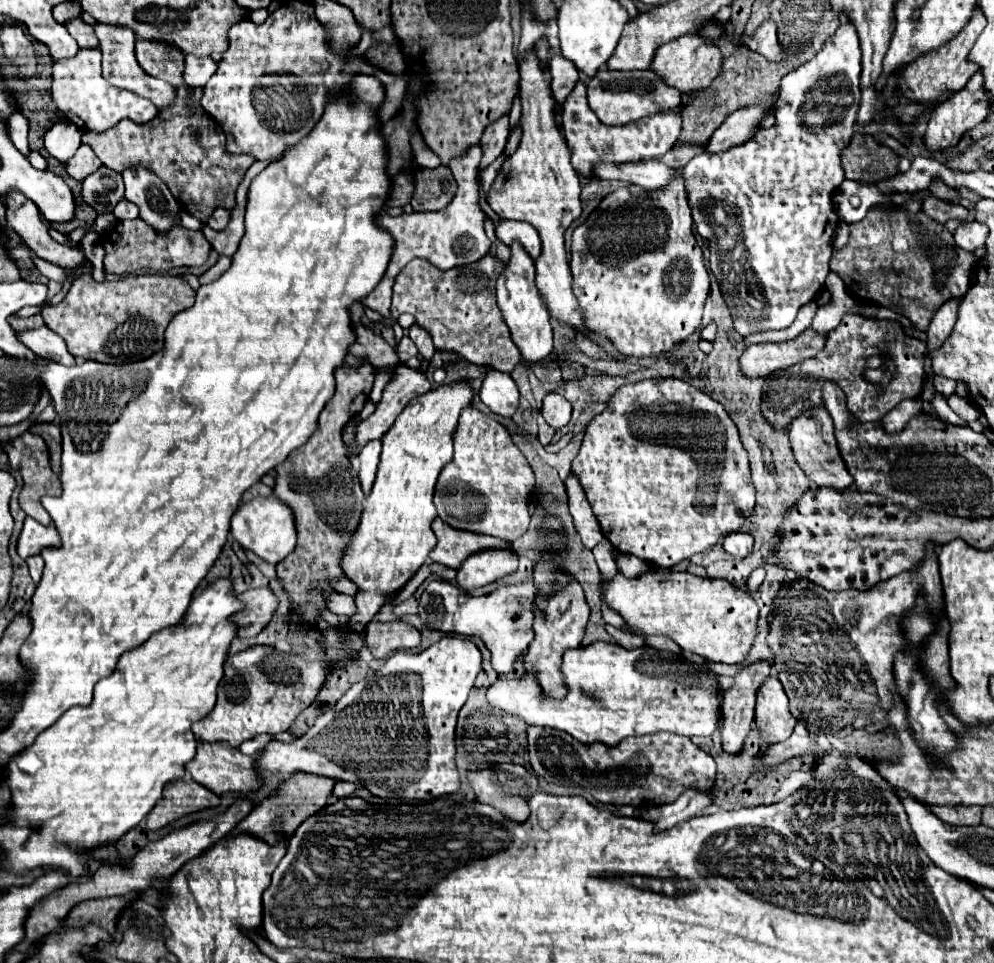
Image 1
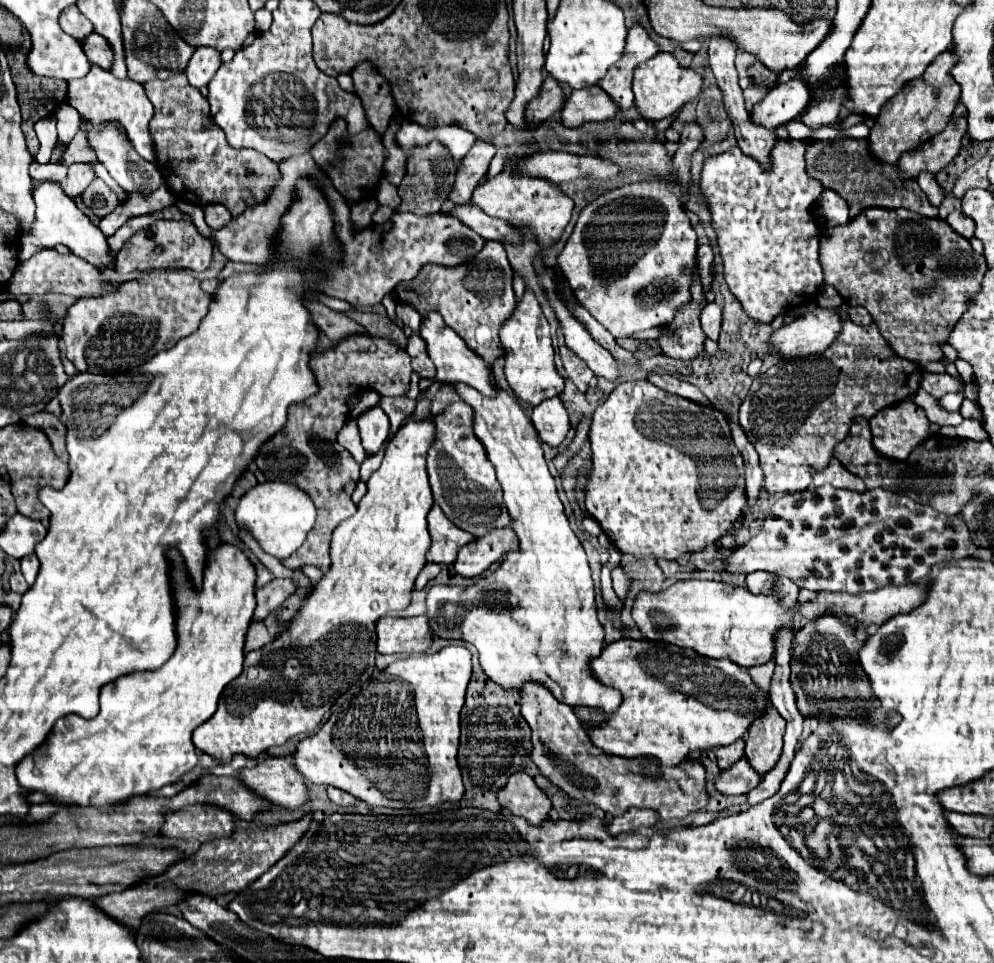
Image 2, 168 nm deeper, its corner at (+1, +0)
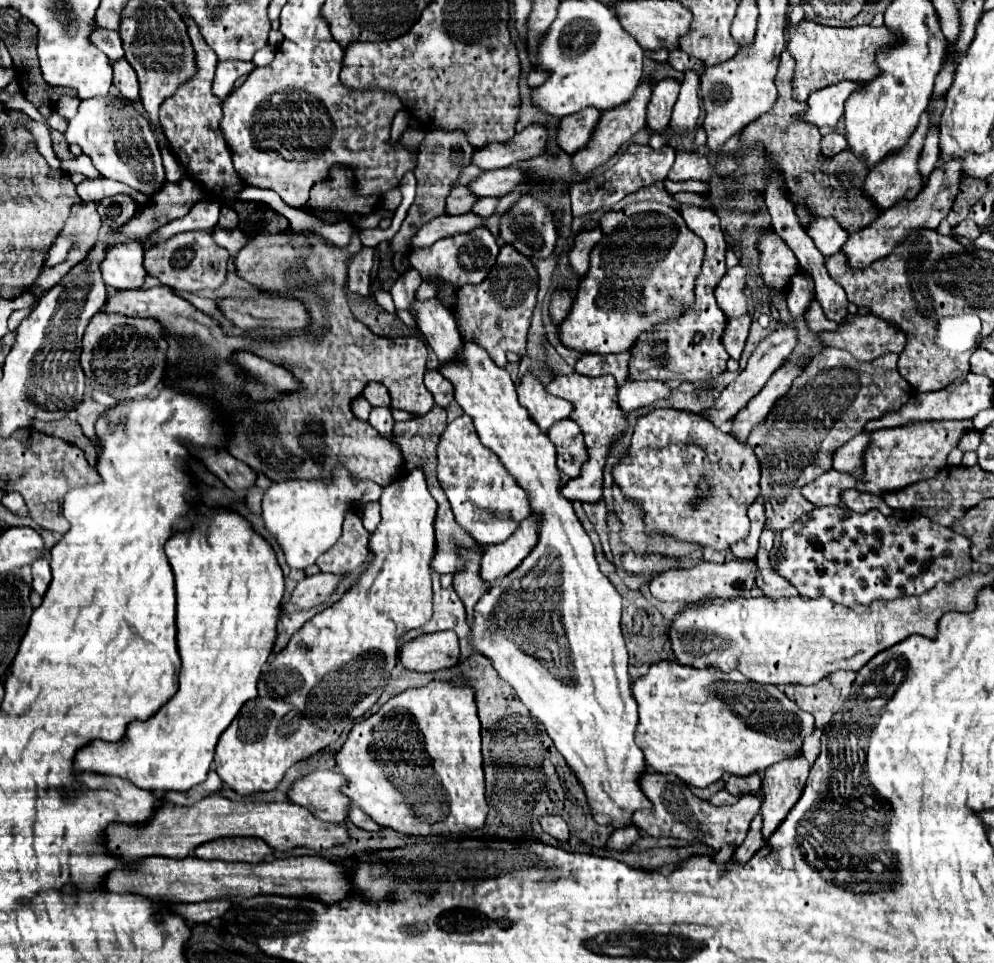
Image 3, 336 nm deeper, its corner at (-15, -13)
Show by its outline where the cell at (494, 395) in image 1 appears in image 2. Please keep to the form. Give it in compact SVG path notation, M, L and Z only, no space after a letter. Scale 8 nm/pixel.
M432 311L428 313L418 329L418 335L426 341L426 351L430 355L430 359L434 361L436 369L438 369L438 379L442 381L462 381L474 389L478 389L482 395L486 397L496 397L496 389L494 389L494 381L492 381L492 371L486 367L486 363L466 347L466 343L444 323L444 319L440 317L440 313Z

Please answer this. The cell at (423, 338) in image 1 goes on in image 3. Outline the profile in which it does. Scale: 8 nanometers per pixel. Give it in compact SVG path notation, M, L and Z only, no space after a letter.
M438 368L426 370L424 384L426 384L426 388L432 392L432 396L434 396L434 400L436 400L438 406L446 408L446 406L454 400L454 386L452 386L452 382L450 382L448 378L444 378L444 376L440 374Z

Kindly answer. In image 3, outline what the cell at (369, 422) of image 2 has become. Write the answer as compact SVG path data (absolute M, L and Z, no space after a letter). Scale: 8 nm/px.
M372 408L370 420L368 420L382 438L394 440L394 418L390 408Z

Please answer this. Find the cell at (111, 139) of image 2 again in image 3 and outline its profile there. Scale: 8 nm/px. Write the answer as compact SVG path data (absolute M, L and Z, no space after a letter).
M114 96L84 100L78 106L78 114L70 120L64 136L68 144L78 144L82 152L92 158L94 166L102 164L96 166L98 172L108 170L108 176L104 178L124 182L148 196L156 194L164 186L164 166L148 120L130 106L116 102Z

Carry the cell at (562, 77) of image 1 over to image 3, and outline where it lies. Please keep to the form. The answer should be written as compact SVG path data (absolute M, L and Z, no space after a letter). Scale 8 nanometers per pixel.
M530 124L520 134L512 138L512 142L500 142L496 146L484 146L484 150L476 150L472 156L472 164L482 170L508 168L512 164L522 164L526 160L534 160L546 152L548 128L544 124Z

